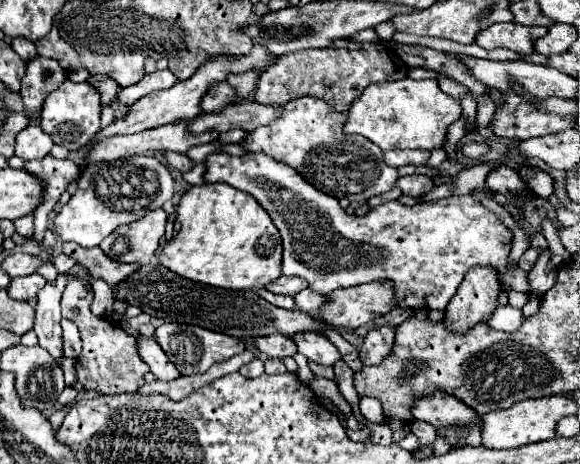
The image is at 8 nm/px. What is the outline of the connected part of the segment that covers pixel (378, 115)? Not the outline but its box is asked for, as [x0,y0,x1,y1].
[344,78,460,150]

